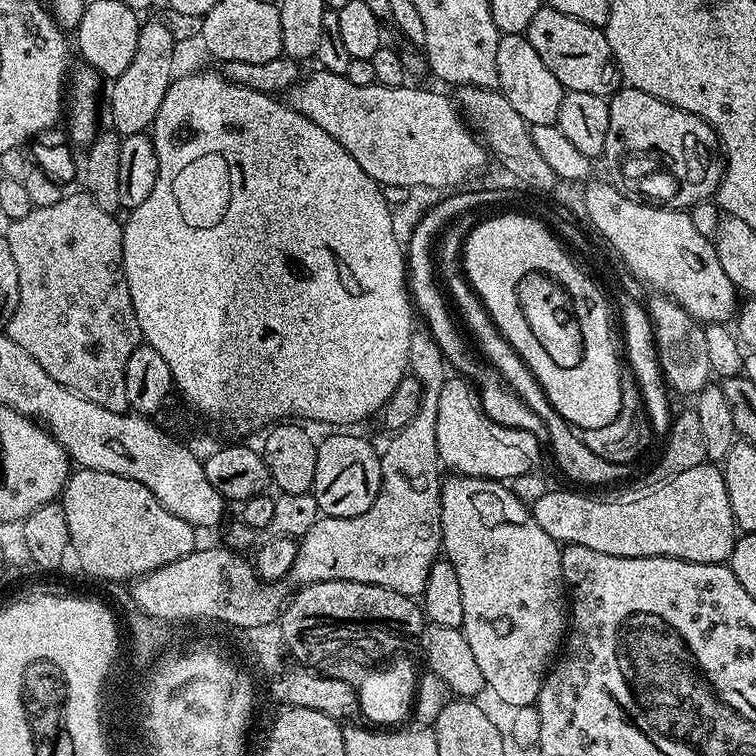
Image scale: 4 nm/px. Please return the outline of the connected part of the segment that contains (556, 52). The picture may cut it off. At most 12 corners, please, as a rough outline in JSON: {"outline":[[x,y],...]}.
{"outline":[[541,6],[530,46],[565,90],[605,98],[622,77],[603,31]]}

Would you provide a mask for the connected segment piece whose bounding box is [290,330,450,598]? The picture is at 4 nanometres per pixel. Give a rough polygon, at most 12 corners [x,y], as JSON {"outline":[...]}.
{"outline":[[410,338],[418,414],[380,452],[374,506],[299,537],[297,585],[419,597],[442,552],[441,341]]}

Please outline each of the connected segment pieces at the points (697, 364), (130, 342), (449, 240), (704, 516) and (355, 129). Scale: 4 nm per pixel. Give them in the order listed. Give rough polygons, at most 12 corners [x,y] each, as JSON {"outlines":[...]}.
{"outlines":[[[663,294],[646,300],[673,393],[698,394],[714,373],[704,324]],[[87,192],[7,225],[6,334],[127,413],[124,226]],[[479,211],[436,241],[440,283],[483,363],[546,422],[566,479],[596,490],[630,471],[598,458],[554,410],[464,273]],[[705,462],[637,500],[549,490],[557,544],[722,564],[738,539]],[[323,70],[286,103],[381,186],[490,164],[451,95]]]}

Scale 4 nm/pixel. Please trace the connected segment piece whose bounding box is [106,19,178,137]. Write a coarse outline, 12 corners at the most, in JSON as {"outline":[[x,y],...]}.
{"outline":[[145,19],[106,108],[121,137],[147,133],[172,85],[178,41]]}

